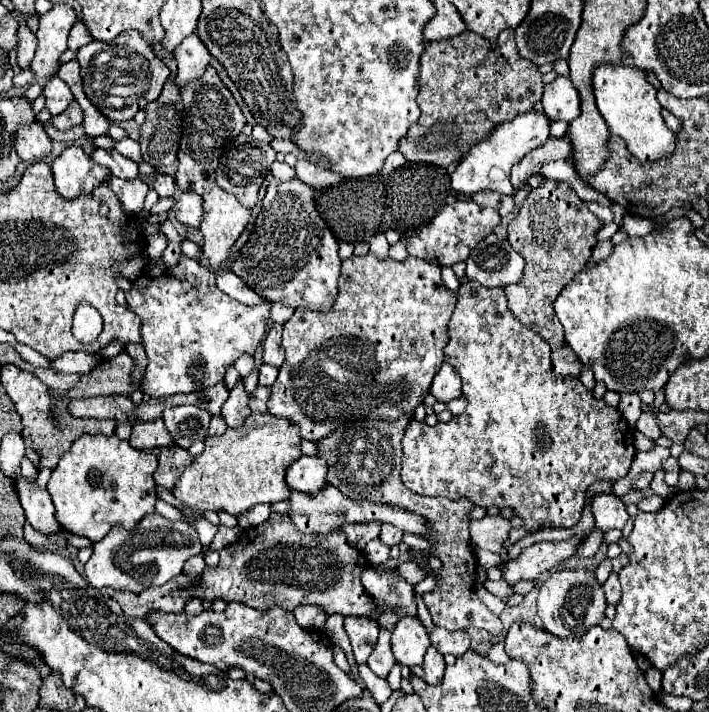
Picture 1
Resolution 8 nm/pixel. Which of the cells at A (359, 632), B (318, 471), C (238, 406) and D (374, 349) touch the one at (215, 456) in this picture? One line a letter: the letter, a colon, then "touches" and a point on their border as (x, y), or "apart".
A: apart
B: touches (285, 473)
C: touches (240, 425)
D: touches (287, 421)

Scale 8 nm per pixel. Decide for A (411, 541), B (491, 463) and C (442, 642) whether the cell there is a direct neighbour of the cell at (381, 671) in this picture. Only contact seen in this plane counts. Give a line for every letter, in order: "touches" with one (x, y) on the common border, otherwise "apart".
A: apart
B: apart
C: apart

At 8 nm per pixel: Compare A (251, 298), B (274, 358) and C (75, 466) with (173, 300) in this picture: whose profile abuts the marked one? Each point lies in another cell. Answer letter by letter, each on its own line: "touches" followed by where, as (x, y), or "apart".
A: touches (232, 297)
B: touches (263, 337)
C: apart

